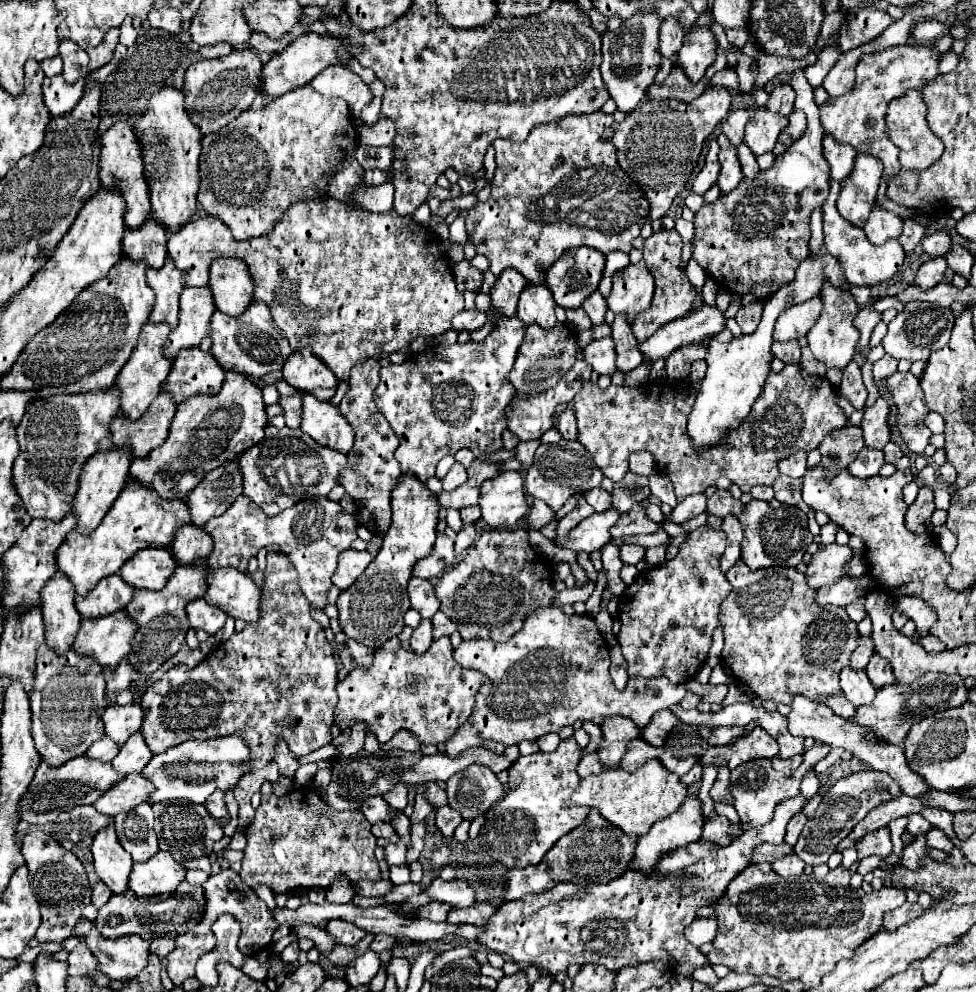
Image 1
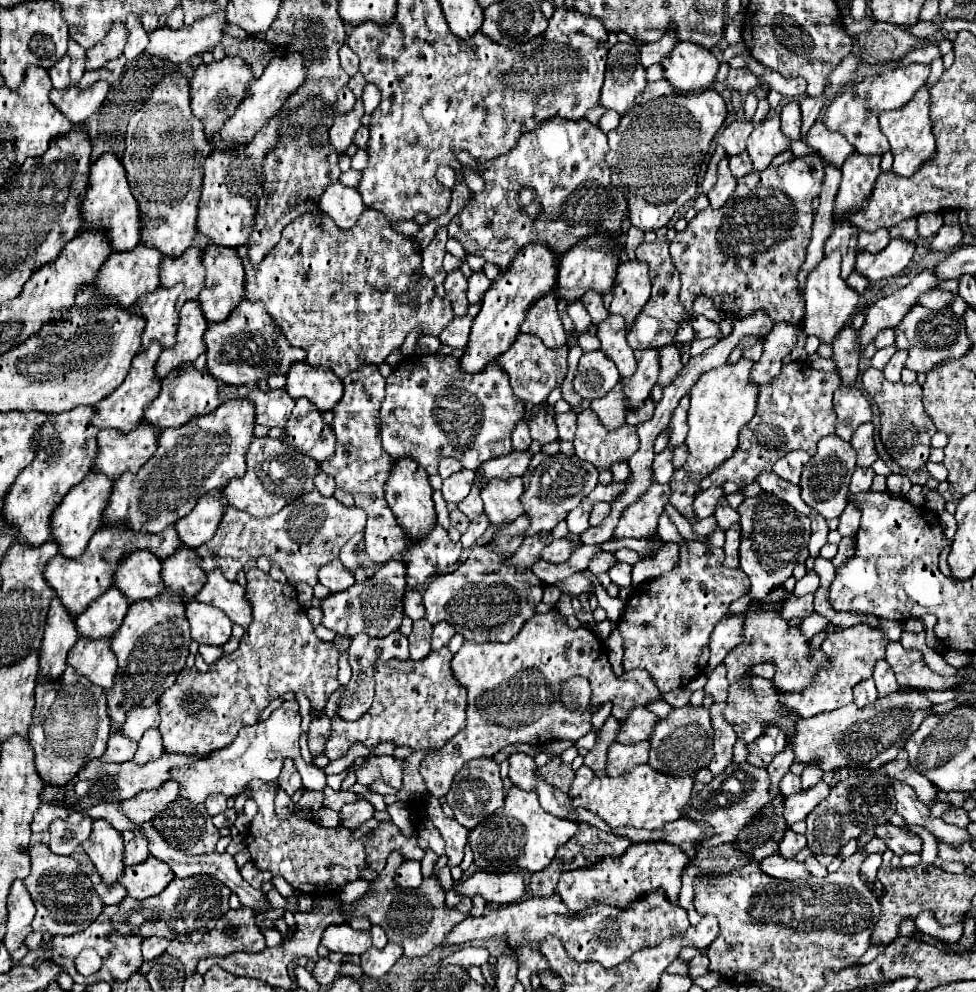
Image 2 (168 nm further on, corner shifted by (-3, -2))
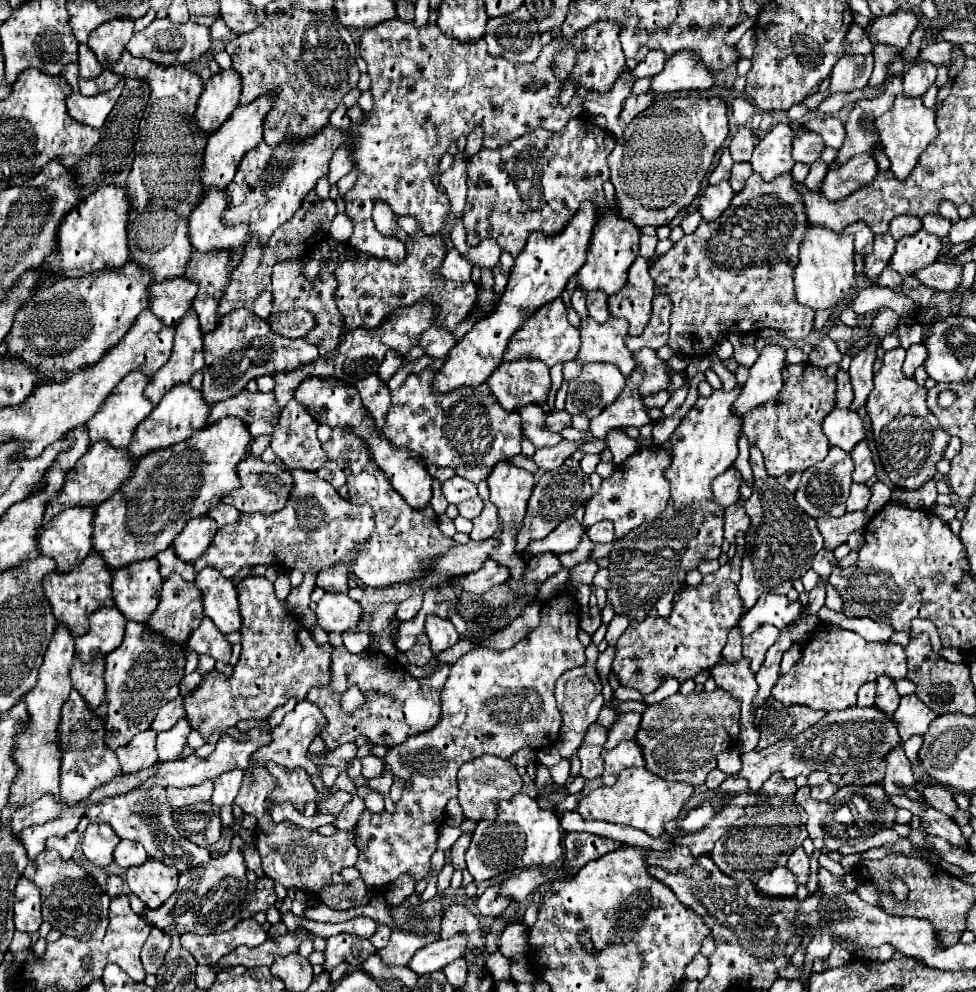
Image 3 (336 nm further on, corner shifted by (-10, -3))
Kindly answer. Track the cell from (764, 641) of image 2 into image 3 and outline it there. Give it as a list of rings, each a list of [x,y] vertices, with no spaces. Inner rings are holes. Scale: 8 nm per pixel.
[[[764,626],[762,630],[756,630],[748,640],[744,640],[742,644],[742,654],[744,658],[748,658],[750,662],[750,670],[756,674],[758,668],[764,662],[764,656],[768,652],[768,648],[776,642],[778,638],[778,628],[774,626]]]

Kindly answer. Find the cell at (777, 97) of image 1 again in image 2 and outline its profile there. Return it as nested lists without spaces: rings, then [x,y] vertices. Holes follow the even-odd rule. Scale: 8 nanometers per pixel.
[[[789,101],[783,105],[781,113],[781,131],[791,137],[793,141],[797,141],[801,137],[801,111],[799,111],[799,101]]]

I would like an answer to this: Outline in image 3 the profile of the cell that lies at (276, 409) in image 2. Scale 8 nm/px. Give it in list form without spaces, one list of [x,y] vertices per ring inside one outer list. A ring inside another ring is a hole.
[[[242,390],[236,398],[218,402],[210,410],[206,424],[210,426],[226,416],[240,418],[254,438],[260,434],[272,434],[278,418],[276,398],[272,398],[272,394],[262,394],[262,392],[252,394],[248,390]]]

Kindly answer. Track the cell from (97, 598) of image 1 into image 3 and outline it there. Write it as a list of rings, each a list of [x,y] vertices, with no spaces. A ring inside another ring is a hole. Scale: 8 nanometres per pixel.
[[[116,608],[96,610],[90,618],[90,630],[76,638],[76,656],[84,664],[92,664],[98,658],[106,658],[122,644],[126,618]]]

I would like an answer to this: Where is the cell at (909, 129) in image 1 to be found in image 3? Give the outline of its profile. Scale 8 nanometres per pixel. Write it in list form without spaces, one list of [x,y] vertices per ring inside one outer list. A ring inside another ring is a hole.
[[[898,94],[892,108],[878,116],[874,122],[878,134],[880,134],[880,146],[882,152],[888,156],[890,160],[890,170],[894,172],[894,176],[898,180],[904,180],[910,170],[916,166],[918,156],[926,150],[926,146],[938,136],[938,128],[936,128],[936,114],[930,108],[924,108],[922,98],[908,98],[904,94]]]

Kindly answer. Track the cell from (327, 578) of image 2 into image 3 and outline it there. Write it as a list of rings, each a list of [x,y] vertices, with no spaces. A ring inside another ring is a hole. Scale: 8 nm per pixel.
[[[336,564],[318,572],[316,586],[324,592],[342,592],[348,594],[348,568],[346,564]]]

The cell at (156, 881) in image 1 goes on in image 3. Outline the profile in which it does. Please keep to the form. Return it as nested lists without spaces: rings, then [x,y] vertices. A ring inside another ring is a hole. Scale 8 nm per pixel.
[[[146,860],[140,866],[132,866],[126,872],[126,882],[148,908],[160,908],[176,890],[178,872],[172,866],[166,866],[156,860]]]

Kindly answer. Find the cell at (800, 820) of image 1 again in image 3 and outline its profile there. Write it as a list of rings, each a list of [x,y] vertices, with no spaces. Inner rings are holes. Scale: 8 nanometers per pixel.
[[[802,846],[794,850],[794,854],[790,856],[786,868],[796,876],[798,886],[808,884],[808,880],[810,880],[810,858],[806,856],[806,852],[804,852]]]

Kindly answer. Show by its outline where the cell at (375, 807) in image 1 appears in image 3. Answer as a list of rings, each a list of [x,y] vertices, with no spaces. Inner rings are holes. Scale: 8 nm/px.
[[[354,796],[354,798],[342,808],[342,812],[336,816],[334,826],[336,826],[338,830],[352,830],[352,828],[356,826],[356,822],[358,822],[362,810],[364,810],[364,802],[362,802],[362,798]]]

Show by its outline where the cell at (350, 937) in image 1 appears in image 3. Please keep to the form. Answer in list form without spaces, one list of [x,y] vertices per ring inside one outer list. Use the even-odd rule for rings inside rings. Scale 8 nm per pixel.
[[[340,934],[334,938],[328,938],[328,946],[324,950],[324,972],[332,972],[338,964],[346,962],[350,968],[358,968],[370,954],[374,954],[376,948],[370,944],[370,940],[358,938],[354,934]]]

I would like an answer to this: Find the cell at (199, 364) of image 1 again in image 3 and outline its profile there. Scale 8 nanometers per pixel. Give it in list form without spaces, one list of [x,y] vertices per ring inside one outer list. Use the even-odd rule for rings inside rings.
[[[190,384],[184,386],[174,386],[162,400],[160,404],[152,410],[152,414],[140,422],[140,426],[134,432],[134,444],[128,446],[130,458],[138,460],[154,450],[170,448],[178,442],[184,442],[192,436],[192,432],[204,428],[204,418],[208,418],[210,406],[200,398],[200,390],[194,390]]]

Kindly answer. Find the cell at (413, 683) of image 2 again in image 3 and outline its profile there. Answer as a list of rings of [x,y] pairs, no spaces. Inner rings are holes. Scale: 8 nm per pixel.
[[[344,646],[334,648],[330,684],[308,692],[308,700],[314,702],[328,718],[328,726],[324,728],[324,734],[320,734],[326,742],[326,750],[354,742],[360,734],[368,736],[372,744],[394,746],[402,744],[408,736],[434,728],[434,724],[440,720],[440,690],[448,678],[448,672],[450,666],[446,664],[438,668],[430,678],[412,678],[404,668],[394,664],[394,658],[380,652],[376,654],[374,648],[368,648],[360,654],[350,654]],[[350,686],[358,686],[366,702],[360,706],[360,710],[346,714],[340,706],[340,700]]]

